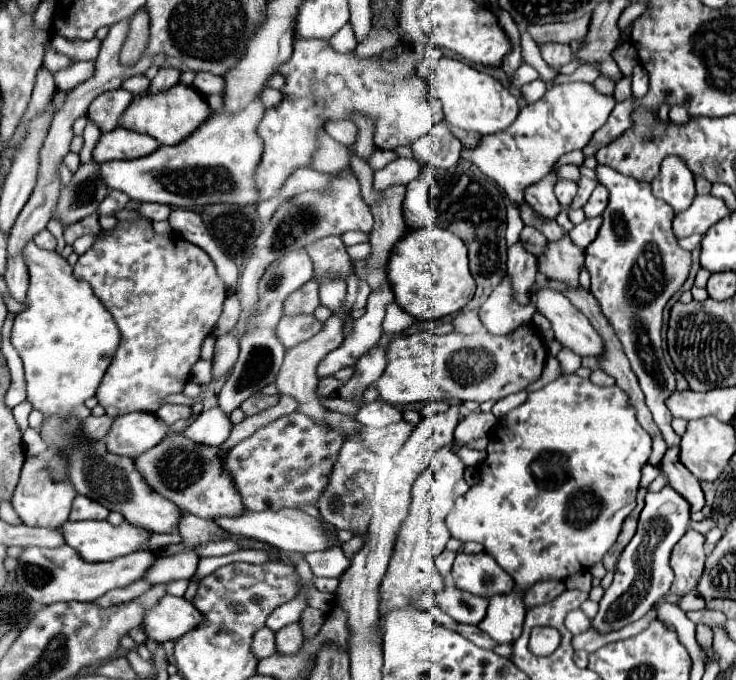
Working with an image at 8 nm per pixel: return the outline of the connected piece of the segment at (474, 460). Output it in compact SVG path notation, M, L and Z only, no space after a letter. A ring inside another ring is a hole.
M465 446L465 448L459 448L457 452L467 466L477 466L477 464L481 464L481 460L485 460L485 452L481 452L481 450L471 450Z

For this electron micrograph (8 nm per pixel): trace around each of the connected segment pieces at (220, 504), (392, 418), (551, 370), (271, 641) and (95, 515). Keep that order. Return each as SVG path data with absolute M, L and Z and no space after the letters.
M169 434L161 444L137 456L135 466L157 494L171 500L181 510L187 510L199 518L215 520L221 516L241 516L245 510L241 498L235 492L233 480L223 470L223 458L225 454L219 454L217 448L195 444L185 436Z
M377 398L371 404L361 404L359 412L355 414L355 420L369 428L383 428L383 426L403 420L403 416L397 406L391 406L389 402L383 402Z
M549 356L549 358L547 358L547 362L545 362L543 376L541 376L541 378L539 378L535 384L531 384L527 390L529 390L529 392L539 390L539 388L543 388L545 384L549 384L549 382L557 380L561 374L563 374L563 370L561 370L561 362L559 362L555 356Z
M261 628L259 632L255 632L251 642L251 652L259 660L275 654L275 632L271 632L269 628Z
M75 496L73 500L73 510L69 514L71 522L79 522L79 520L105 520L109 514L109 510L105 506L101 506L99 502L93 502L87 496Z

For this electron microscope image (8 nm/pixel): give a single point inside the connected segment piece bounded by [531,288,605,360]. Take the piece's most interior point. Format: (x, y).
(572, 329)

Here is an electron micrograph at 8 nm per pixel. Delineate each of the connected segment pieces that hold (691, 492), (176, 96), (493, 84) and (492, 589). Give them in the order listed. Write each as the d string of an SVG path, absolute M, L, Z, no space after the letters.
M679 446L665 450L665 456L661 458L661 470L667 474L669 484L691 504L691 512L701 510L705 506L705 496L699 486L699 480L689 474L679 460Z
M175 84L167 92L161 92L155 96L147 96L147 94L137 96L131 102L131 106L123 112L121 124L129 130L153 136L161 144L173 146L173 144L179 144L181 140L185 140L185 136L191 136L211 114L213 114L213 110L209 108L209 104L201 92L197 92L195 88L185 86L185 84Z
M441 58L437 66L431 70L427 84L431 88L431 98L441 102L443 106L443 120L449 126L457 126L463 130L473 130L479 134L493 134L507 128L519 112L519 100L493 76L483 74L471 68L465 62L453 58Z
M459 552L453 564L453 580L457 588L471 594L491 598L495 594L505 594L513 588L511 576L499 568L499 564L487 554L465 554Z

